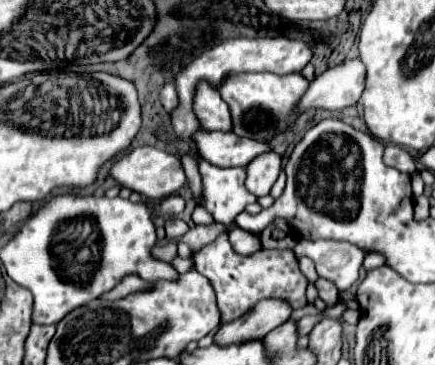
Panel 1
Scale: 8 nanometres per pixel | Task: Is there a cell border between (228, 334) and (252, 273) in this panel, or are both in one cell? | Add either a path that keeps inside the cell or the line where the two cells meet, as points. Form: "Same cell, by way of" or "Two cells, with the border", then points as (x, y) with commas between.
Two cells, with the border (224, 323), (236, 321), (248, 310), (251, 310), (260, 300), (266, 298), (289, 300), (293, 309)

